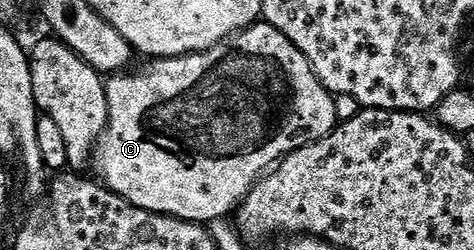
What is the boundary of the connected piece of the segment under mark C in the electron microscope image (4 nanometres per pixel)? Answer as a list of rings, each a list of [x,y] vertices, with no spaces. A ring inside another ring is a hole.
[[[263,21],[253,23],[244,31],[237,31],[235,35],[214,45],[209,51],[199,51],[193,55],[179,55],[173,59],[152,59],[145,63],[148,64],[145,65],[144,71],[138,72],[137,75],[121,73],[107,80],[110,117],[108,128],[104,130],[98,150],[95,152],[94,163],[95,166],[100,166],[99,178],[109,191],[130,201],[130,205],[138,209],[146,209],[150,213],[169,215],[187,223],[201,225],[231,216],[240,202],[248,196],[256,180],[261,178],[269,168],[279,163],[284,156],[326,137],[338,125],[334,96],[322,85],[322,81],[318,81],[310,61],[306,61],[304,54],[289,39],[282,37],[282,33],[274,29],[274,25]]]

